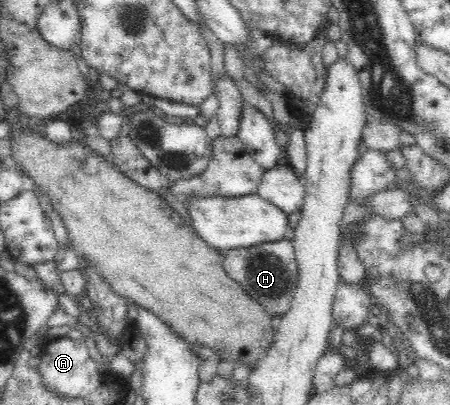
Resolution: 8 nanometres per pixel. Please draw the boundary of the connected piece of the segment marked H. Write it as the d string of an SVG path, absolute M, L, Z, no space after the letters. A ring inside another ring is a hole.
M282 237L282 239L258 243L252 247L224 251L222 267L228 277L237 281L244 292L264 306L272 317L281 317L291 307L298 282L298 268L292 240Z

